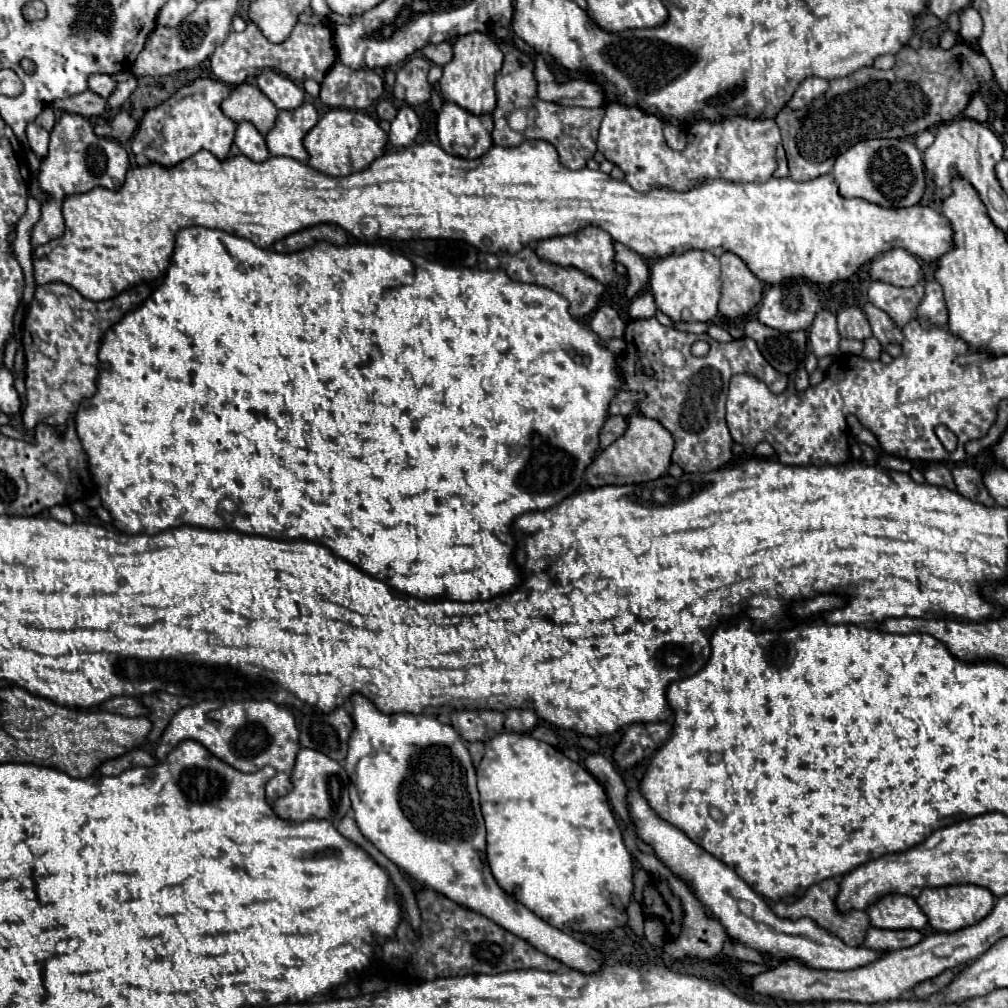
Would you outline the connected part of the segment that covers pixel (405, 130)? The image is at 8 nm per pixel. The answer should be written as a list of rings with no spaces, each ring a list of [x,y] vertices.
[[[402,105],[398,109],[396,119],[390,123],[390,143],[394,147],[408,147],[416,141],[416,137],[420,135],[420,119],[414,113],[412,107]]]

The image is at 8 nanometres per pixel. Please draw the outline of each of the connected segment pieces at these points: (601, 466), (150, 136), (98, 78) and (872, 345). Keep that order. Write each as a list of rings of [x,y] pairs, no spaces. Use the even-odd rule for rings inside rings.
[[[640,413],[630,415],[630,427],[624,437],[616,439],[608,449],[598,453],[594,463],[586,471],[586,479],[590,487],[604,487],[604,485],[632,485],[632,483],[646,483],[654,481],[668,473],[670,455],[672,455],[674,441],[670,433],[652,419],[642,417]]]
[[[198,79],[190,85],[190,89],[184,89],[184,91],[188,91],[188,95],[178,95],[178,99],[170,101],[168,119],[156,117],[158,127],[146,127],[146,115],[140,121],[132,137],[132,153],[140,155],[144,163],[174,167],[202,149],[210,151],[220,161],[228,157],[230,145],[234,141],[236,123],[222,113],[220,103],[228,97],[230,87],[212,79]]]
[[[92,75],[88,79],[88,85],[90,85],[90,91],[94,91],[104,99],[108,99],[116,91],[116,81],[110,75]]]
[[[871,336],[863,341],[861,357],[868,360],[877,360],[880,358],[883,349],[880,342],[874,336]]]

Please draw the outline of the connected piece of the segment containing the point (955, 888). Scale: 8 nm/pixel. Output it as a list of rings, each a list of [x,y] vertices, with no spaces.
[[[948,885],[948,887],[926,887],[916,897],[922,913],[936,931],[958,931],[982,921],[994,907],[994,895],[978,885]]]

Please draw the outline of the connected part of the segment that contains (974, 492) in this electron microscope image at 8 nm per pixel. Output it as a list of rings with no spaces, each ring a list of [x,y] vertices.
[[[954,465],[952,477],[956,483],[956,491],[960,495],[968,495],[970,499],[984,503],[984,505],[994,505],[994,499],[988,495],[988,489],[982,483],[982,475],[978,469],[970,465]]]

